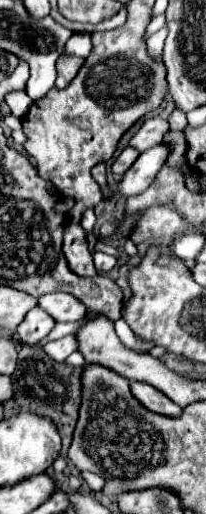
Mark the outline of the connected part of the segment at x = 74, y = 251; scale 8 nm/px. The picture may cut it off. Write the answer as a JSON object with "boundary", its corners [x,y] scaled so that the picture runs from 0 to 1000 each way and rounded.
{"boundary":[[[335,430],[325,442],[316,442],[306,492],[316,492],[325,512],[335,512],[354,531],[403,535],[403,539],[451,539],[471,531],[461,519],[451,519],[451,496],[432,488],[422,453],[364,430]]]}

